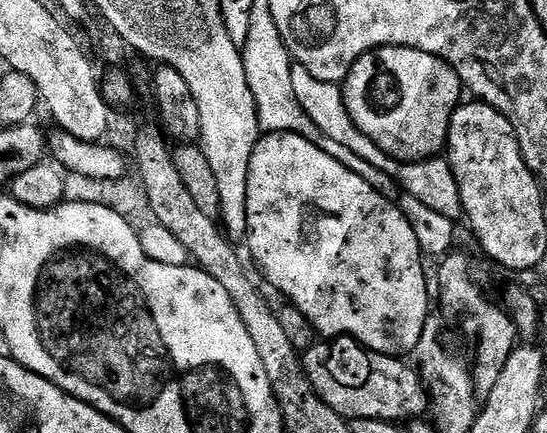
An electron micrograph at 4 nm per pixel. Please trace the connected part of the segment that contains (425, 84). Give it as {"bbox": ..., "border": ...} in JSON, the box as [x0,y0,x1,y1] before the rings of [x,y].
{"bbox":[341,45,453,163],"border":[[[385,45],[370,53],[363,53],[351,62],[341,85],[342,105],[348,116],[355,113],[352,125],[359,121],[355,128],[363,125],[362,136],[371,140],[381,152],[388,153],[393,157],[391,159],[399,163],[431,159],[445,145],[448,117],[453,110],[451,81],[453,85],[451,68],[440,57],[404,45]]]}

